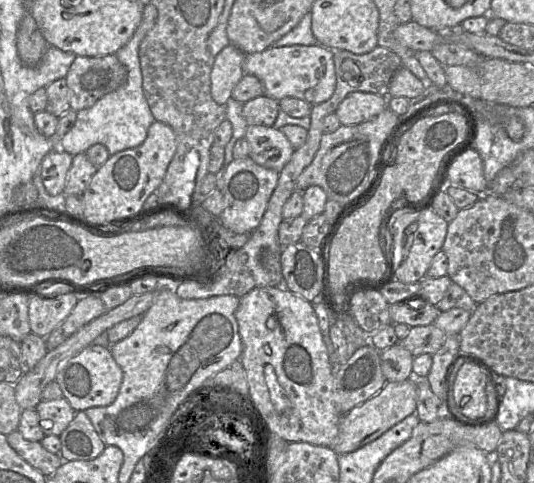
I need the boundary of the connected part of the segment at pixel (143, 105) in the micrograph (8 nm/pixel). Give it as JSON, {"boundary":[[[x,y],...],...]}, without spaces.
{"boundary":[[[138,26],[131,39],[114,55],[126,69],[126,80],[116,90],[106,94],[93,106],[77,112],[74,126],[60,139],[60,148],[72,156],[85,153],[94,144],[106,146],[110,156],[125,149],[140,145],[147,136],[150,125],[155,121],[144,96],[139,52],[136,52],[142,35]]]}

